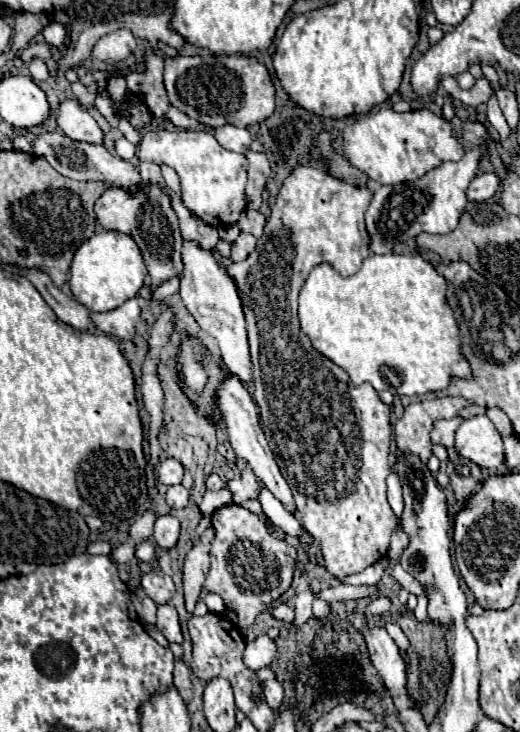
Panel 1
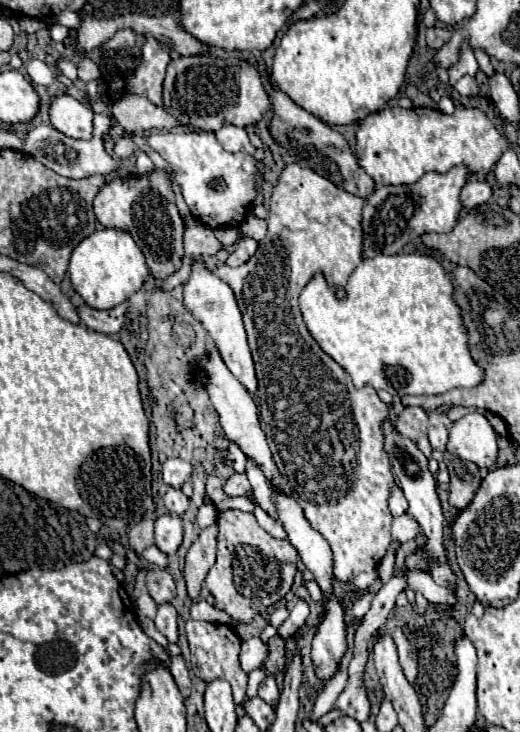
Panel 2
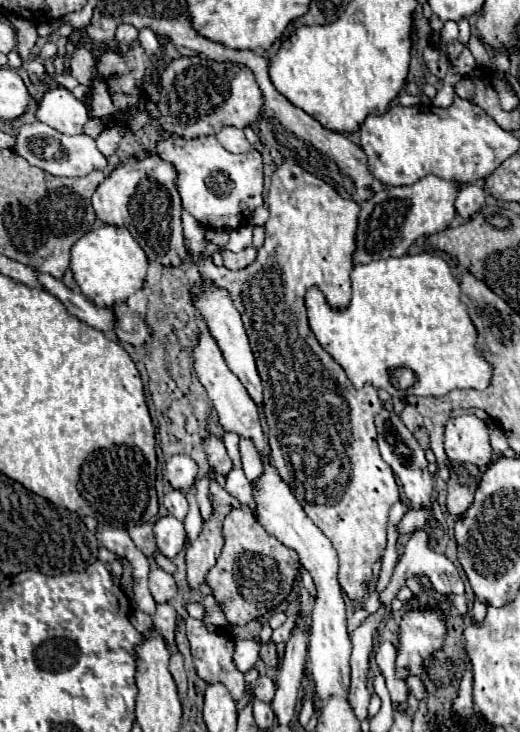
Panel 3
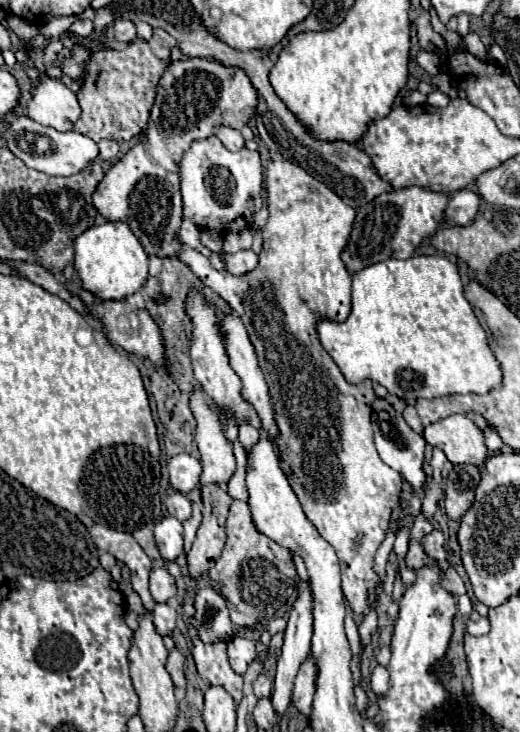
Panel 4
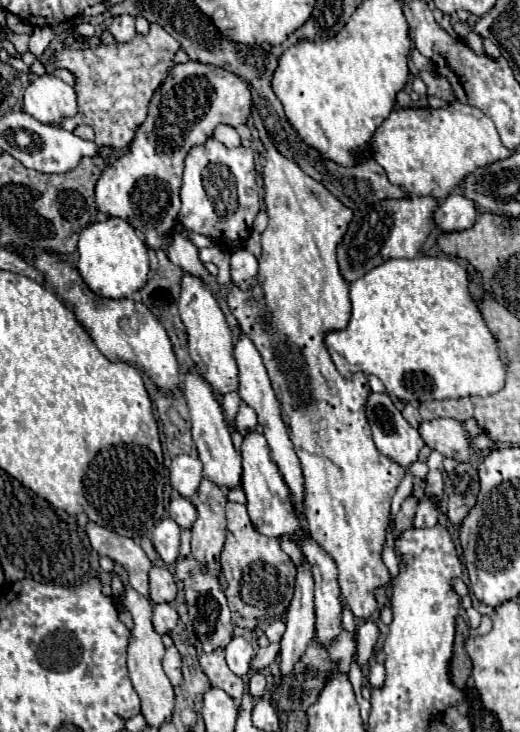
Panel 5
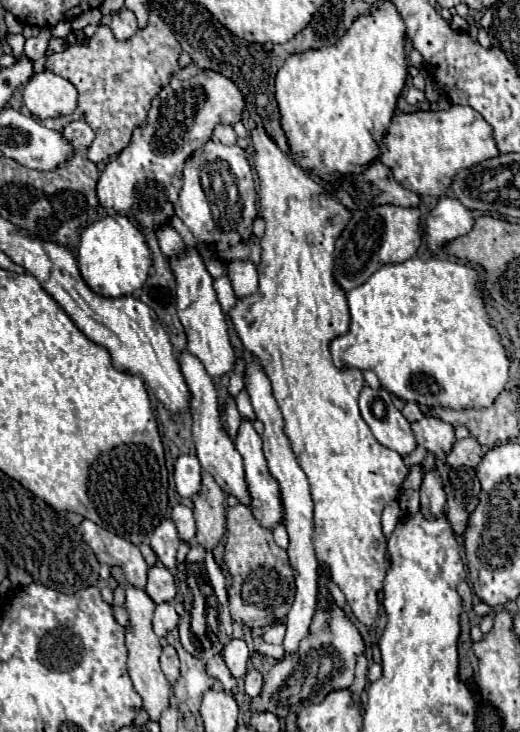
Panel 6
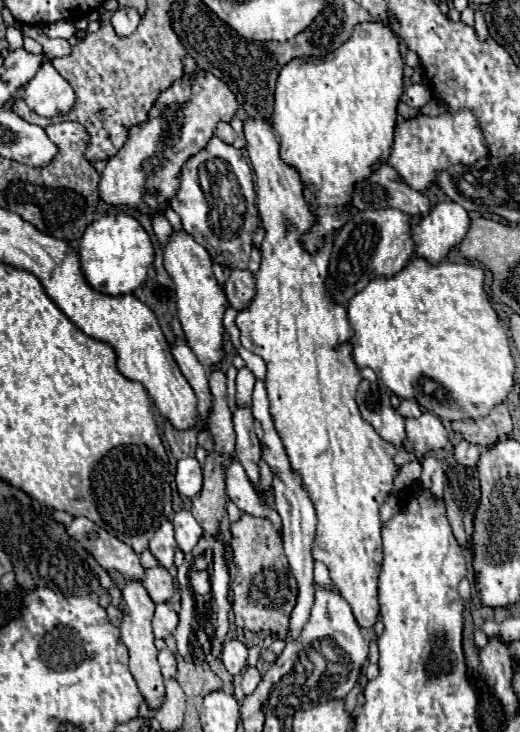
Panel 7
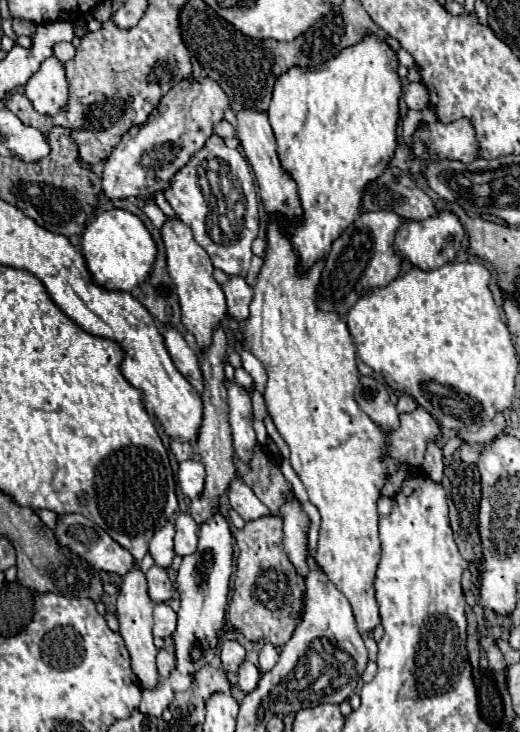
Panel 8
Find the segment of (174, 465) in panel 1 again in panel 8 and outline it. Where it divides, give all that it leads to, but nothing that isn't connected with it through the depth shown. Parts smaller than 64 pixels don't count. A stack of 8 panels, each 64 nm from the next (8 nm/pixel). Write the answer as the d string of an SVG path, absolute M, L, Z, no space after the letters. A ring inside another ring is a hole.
M184 460L180 462L180 470L178 470L178 484L184 492L184 496L188 498L196 498L202 494L204 488L204 464L196 462L196 460Z

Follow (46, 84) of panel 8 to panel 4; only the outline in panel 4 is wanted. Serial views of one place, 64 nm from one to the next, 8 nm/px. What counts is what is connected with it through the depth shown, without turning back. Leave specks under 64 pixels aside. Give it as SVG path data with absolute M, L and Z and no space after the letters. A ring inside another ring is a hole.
M44 78L34 90L28 102L28 116L42 126L52 126L58 132L68 132L80 118L82 110L76 94L60 80Z

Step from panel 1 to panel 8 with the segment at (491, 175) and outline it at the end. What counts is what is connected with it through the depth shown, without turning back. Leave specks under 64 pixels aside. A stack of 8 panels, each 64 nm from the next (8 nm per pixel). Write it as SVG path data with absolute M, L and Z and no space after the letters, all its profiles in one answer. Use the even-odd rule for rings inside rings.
M438 210L434 216L426 220L404 222L400 232L396 234L396 250L402 258L410 260L410 264L420 266L422 270L434 270L456 258L462 240L464 240L464 226L460 218L450 210Z

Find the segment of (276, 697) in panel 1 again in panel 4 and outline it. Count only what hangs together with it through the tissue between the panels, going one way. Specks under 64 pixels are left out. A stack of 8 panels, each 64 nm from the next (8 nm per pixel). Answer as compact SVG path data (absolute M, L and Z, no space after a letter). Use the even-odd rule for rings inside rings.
M260 674L256 678L256 682L254 682L254 692L256 692L258 698L270 698L270 694L272 694L272 680L266 678L264 674Z

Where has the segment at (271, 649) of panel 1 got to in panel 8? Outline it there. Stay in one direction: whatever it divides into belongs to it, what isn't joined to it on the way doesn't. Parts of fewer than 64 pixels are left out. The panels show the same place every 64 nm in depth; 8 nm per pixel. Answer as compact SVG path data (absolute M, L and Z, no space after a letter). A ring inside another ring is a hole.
M226 640L226 642L222 644L220 660L222 660L222 666L224 666L226 672L236 674L240 662L244 662L244 656L246 656L246 650L240 646L240 642L236 642L236 640Z

